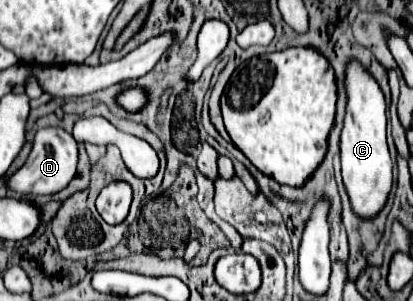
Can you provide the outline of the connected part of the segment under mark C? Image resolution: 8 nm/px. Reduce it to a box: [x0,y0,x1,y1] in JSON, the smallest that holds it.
[340,59,392,217]

